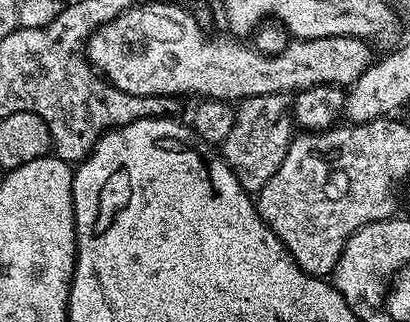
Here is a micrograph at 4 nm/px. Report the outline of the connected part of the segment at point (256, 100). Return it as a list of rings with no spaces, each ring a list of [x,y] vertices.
[[[261,93],[257,97],[238,100],[233,129],[221,145],[221,154],[223,160],[229,165],[229,169],[233,169],[237,181],[241,181],[241,185],[248,193],[258,193],[265,185],[265,181],[269,181],[269,177],[273,177],[273,173],[281,169],[281,161],[285,161],[285,153],[293,138],[292,102],[292,96],[287,93]]]

